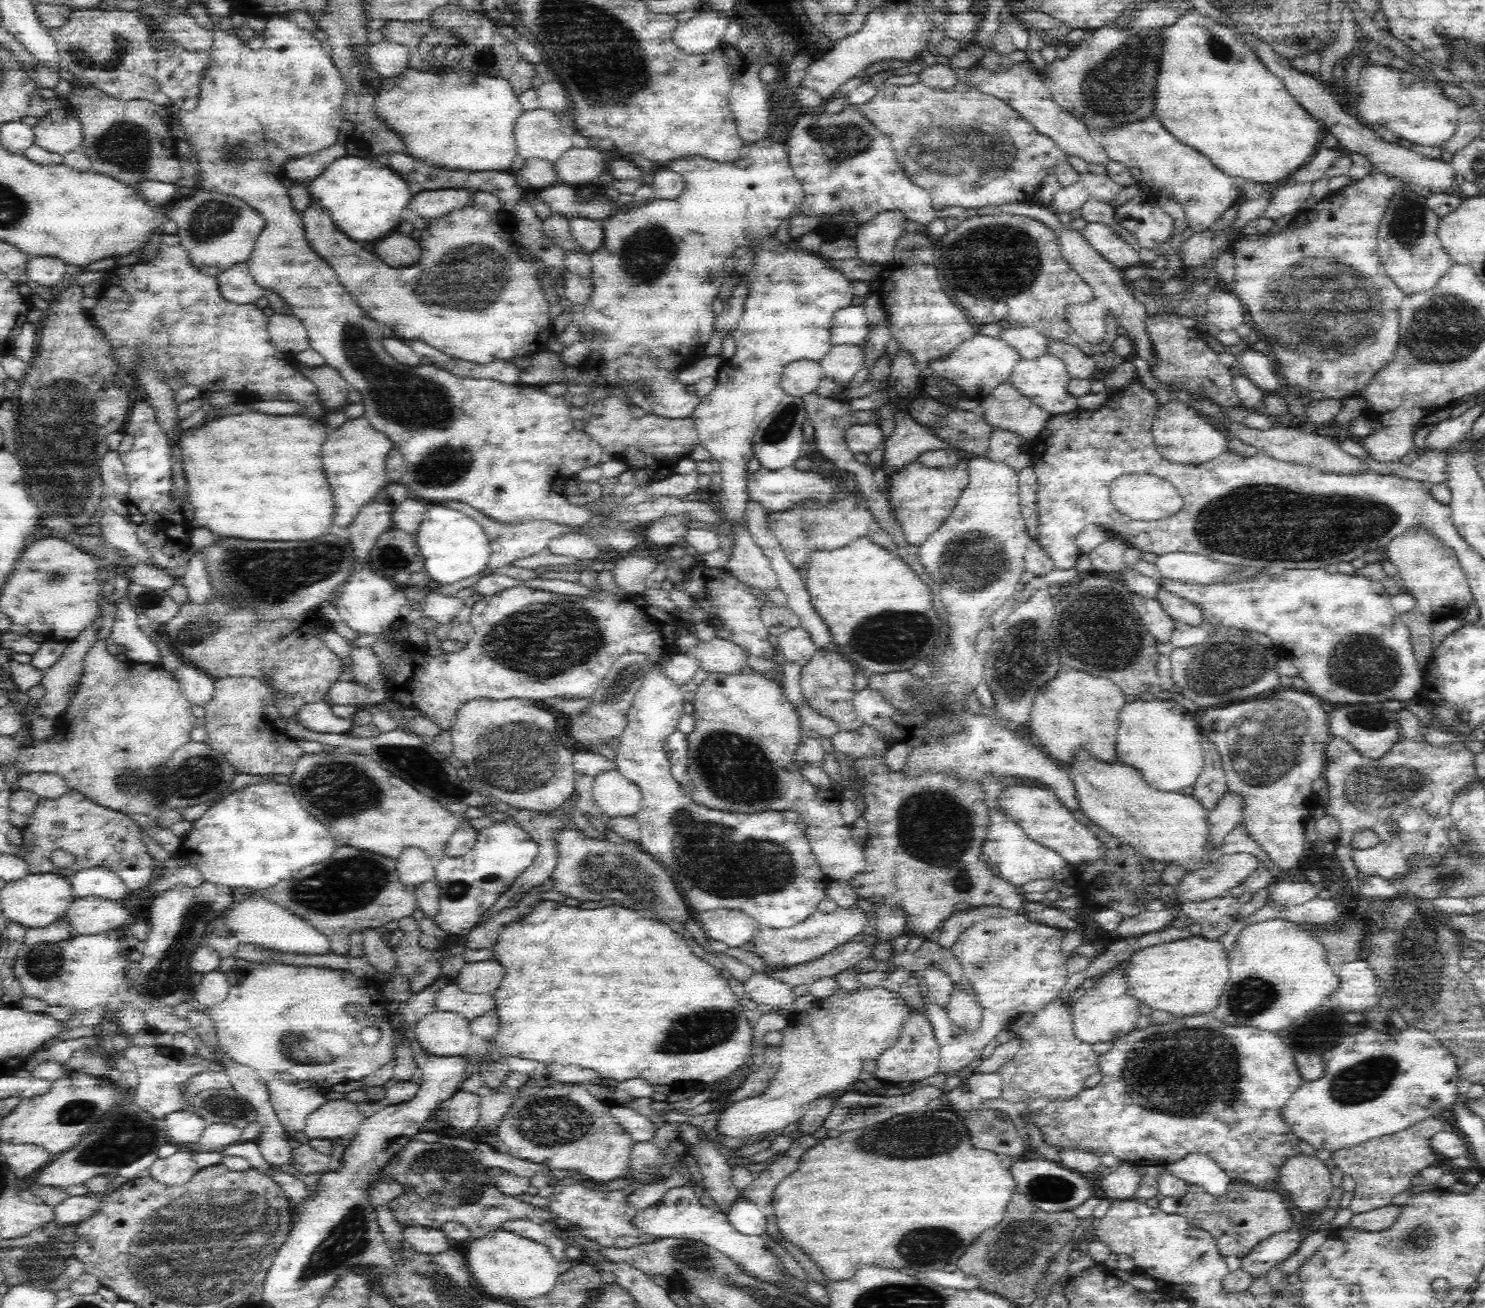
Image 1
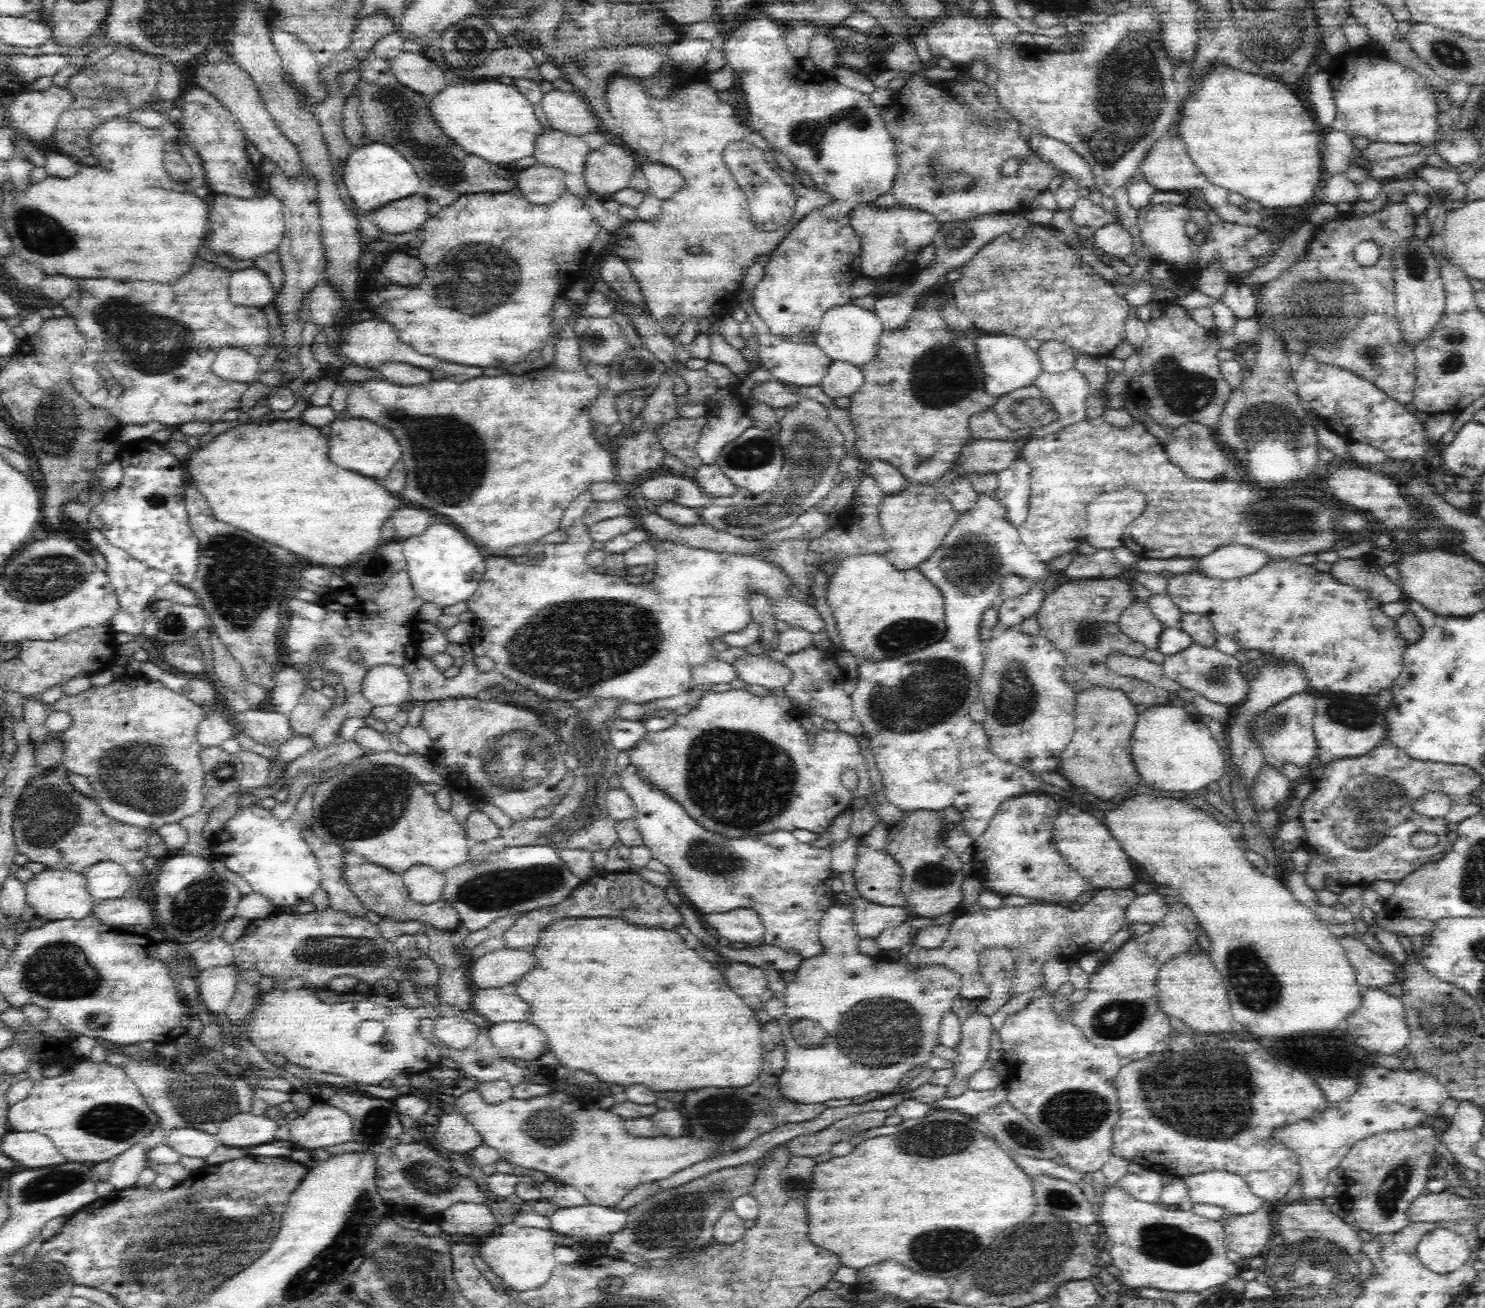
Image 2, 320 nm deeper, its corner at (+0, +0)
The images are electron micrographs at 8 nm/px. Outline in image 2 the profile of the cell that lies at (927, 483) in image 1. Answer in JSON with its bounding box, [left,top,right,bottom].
[879,484,958,572]

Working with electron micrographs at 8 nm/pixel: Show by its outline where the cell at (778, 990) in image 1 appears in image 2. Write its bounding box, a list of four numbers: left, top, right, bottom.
[723,963,769,1001]

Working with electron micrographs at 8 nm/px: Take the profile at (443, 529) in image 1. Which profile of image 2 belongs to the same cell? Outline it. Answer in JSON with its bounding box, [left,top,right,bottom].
[402,517,485,606]

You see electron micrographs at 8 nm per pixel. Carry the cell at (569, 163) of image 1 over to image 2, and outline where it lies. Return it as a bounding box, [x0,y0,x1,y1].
[585,143,638,194]

